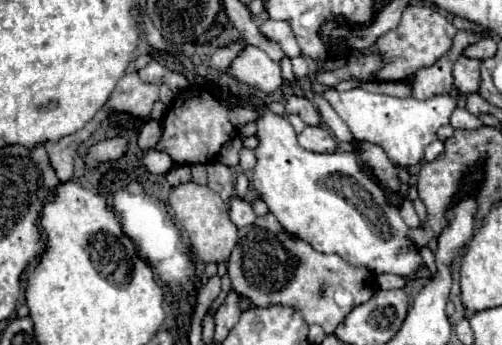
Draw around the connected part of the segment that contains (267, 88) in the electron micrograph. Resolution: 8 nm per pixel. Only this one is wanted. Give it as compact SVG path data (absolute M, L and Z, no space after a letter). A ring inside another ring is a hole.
M247 44L227 68L239 82L249 84L261 92L275 92L281 88L281 68L261 48Z

